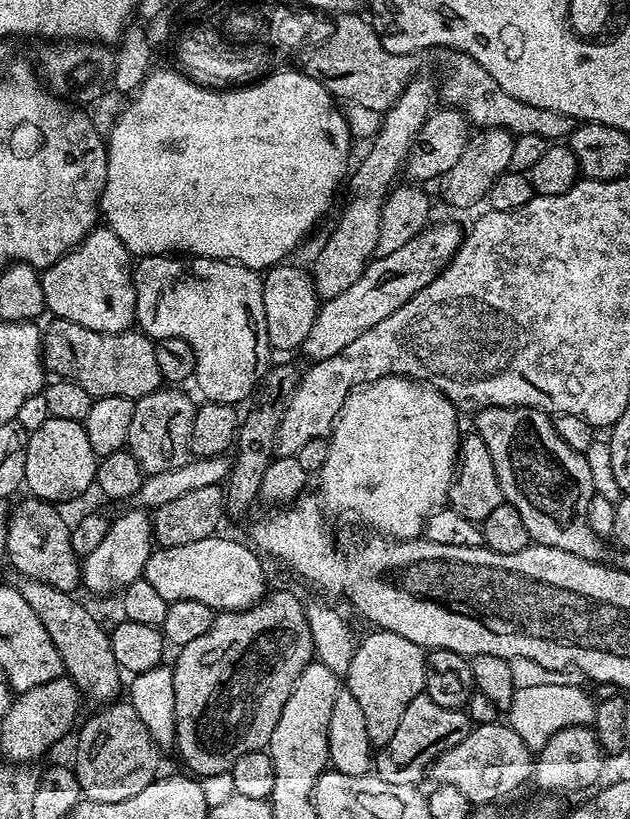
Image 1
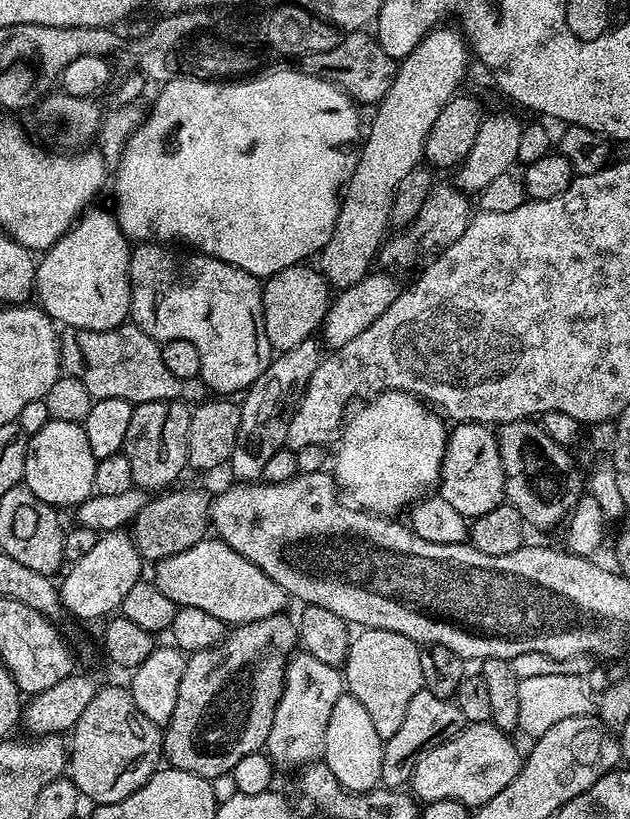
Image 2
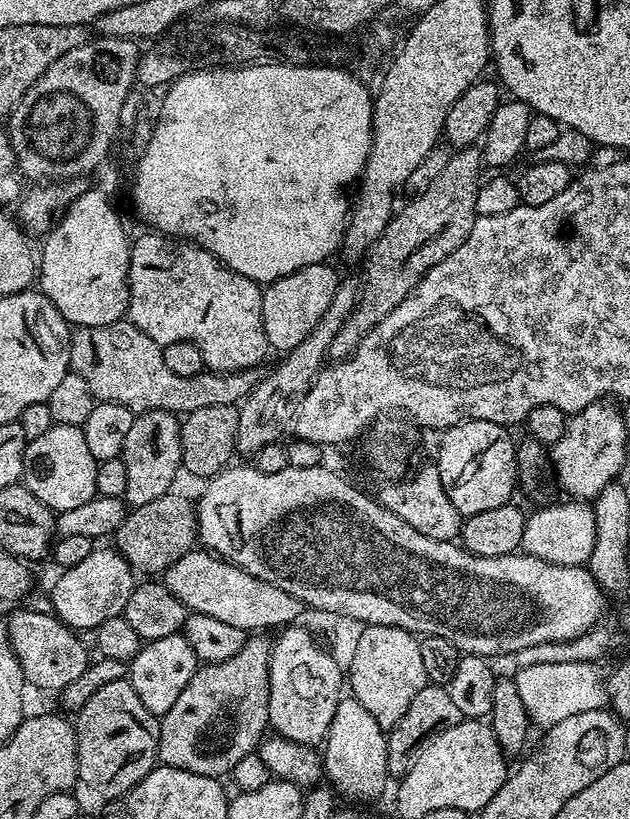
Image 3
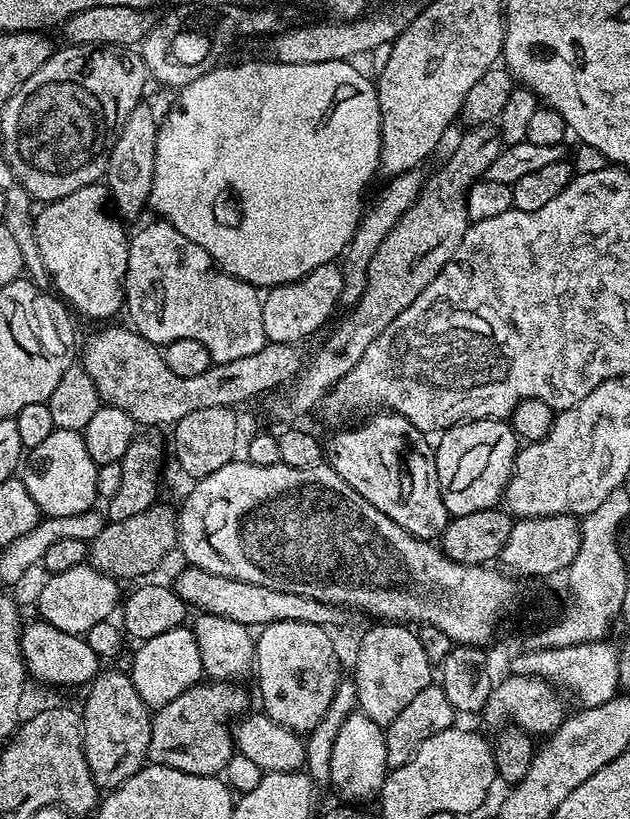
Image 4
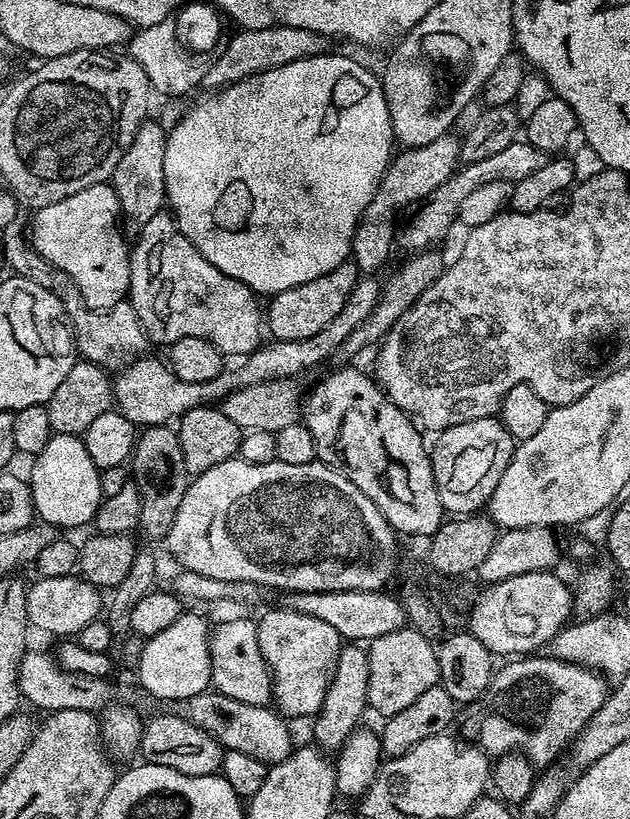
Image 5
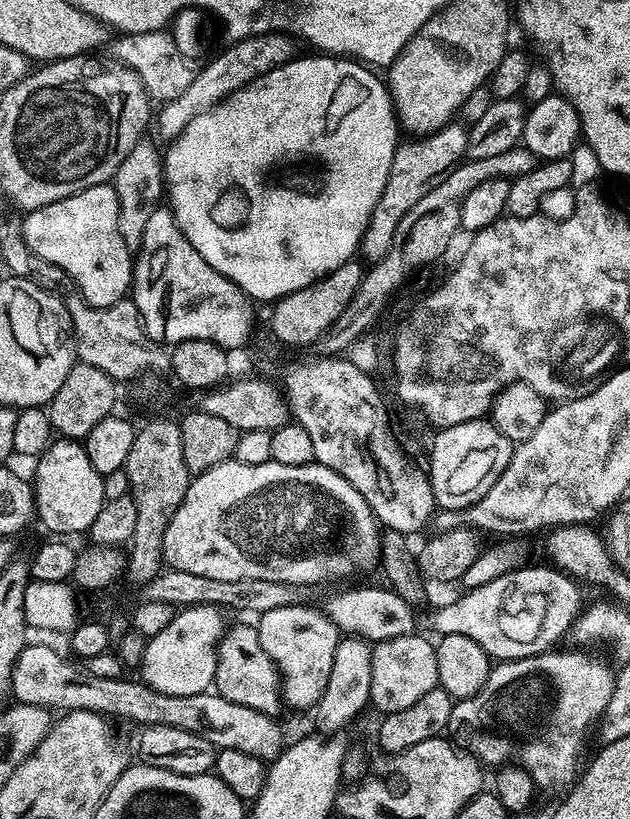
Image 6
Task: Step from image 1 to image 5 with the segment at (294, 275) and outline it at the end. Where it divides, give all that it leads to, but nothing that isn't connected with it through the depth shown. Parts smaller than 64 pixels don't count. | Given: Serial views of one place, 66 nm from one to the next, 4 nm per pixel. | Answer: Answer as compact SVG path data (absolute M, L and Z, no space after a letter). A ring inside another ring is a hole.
M345 262L330 270L330 274L314 278L314 282L302 282L302 286L290 286L290 290L276 293L266 304L266 328L267 331L268 328L272 331L271 339L314 338L314 334L318 334L318 330L323 330L340 313L342 306L346 306L357 279L356 265Z

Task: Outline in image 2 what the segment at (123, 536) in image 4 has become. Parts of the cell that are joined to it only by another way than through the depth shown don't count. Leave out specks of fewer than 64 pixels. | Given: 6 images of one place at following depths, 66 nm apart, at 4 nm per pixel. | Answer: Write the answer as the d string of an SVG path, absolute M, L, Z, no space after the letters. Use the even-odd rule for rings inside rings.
M169 489L151 497L133 520L130 534L141 557L149 562L182 553L207 537L211 521L211 497L200 490Z

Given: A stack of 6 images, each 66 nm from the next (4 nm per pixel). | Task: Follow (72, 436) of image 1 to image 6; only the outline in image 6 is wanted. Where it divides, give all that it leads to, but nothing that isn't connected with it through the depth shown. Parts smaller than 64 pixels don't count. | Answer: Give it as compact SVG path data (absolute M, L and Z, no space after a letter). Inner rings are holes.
M57 439L38 459L34 479L35 513L49 528L49 533L71 537L71 532L87 533L88 527L98 518L98 512L106 503L104 478L94 470L90 458L86 458L83 443L78 440Z

